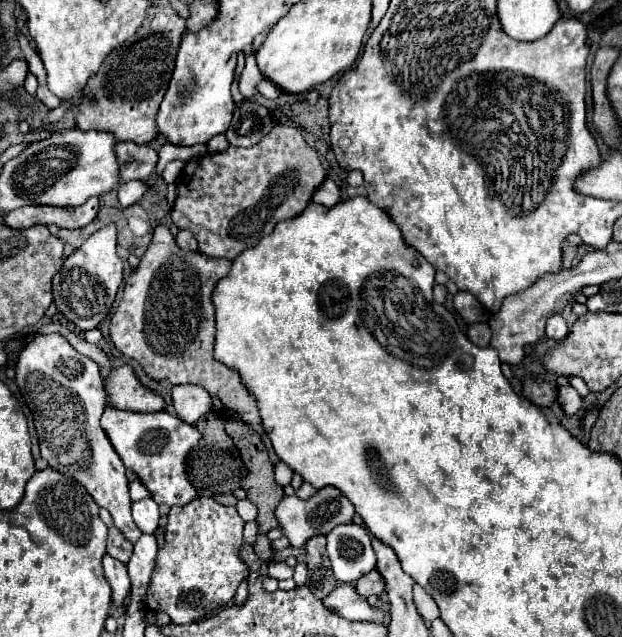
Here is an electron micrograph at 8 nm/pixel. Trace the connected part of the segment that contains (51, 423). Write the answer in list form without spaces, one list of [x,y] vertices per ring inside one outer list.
[[[37,334],[35,340],[29,342],[19,354],[17,386],[33,414],[41,458],[47,466],[77,480],[87,492],[91,492],[97,506],[109,510],[123,536],[129,542],[137,542],[143,532],[131,518],[125,466],[115,454],[111,440],[99,426],[99,418],[107,404],[107,392],[97,364],[75,352],[61,334]]]

